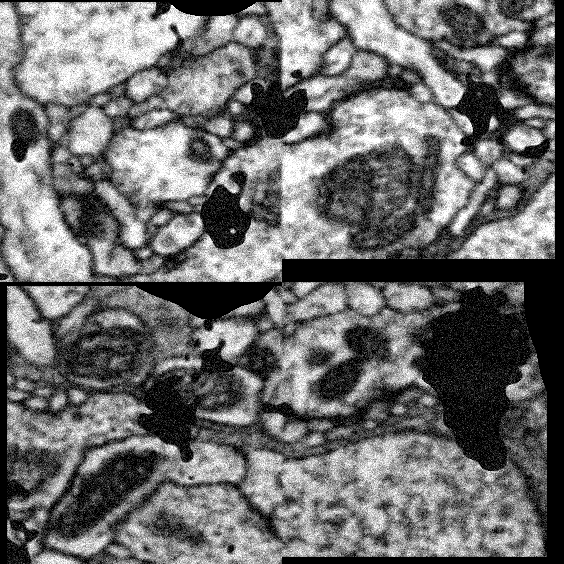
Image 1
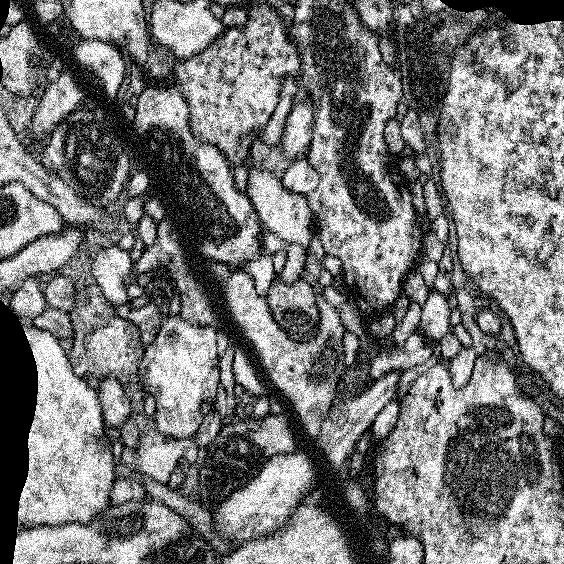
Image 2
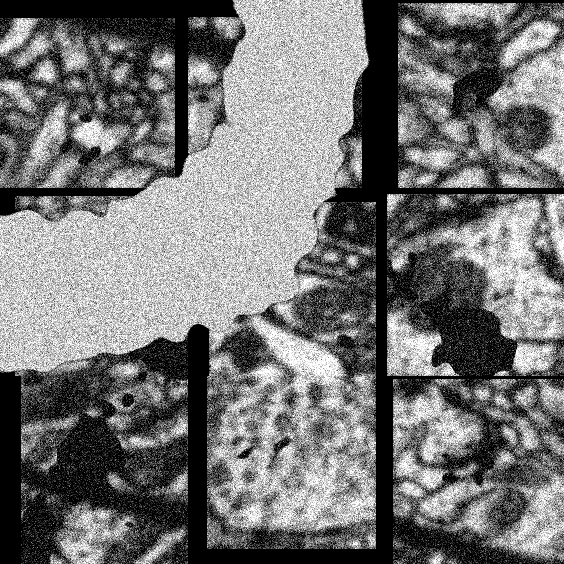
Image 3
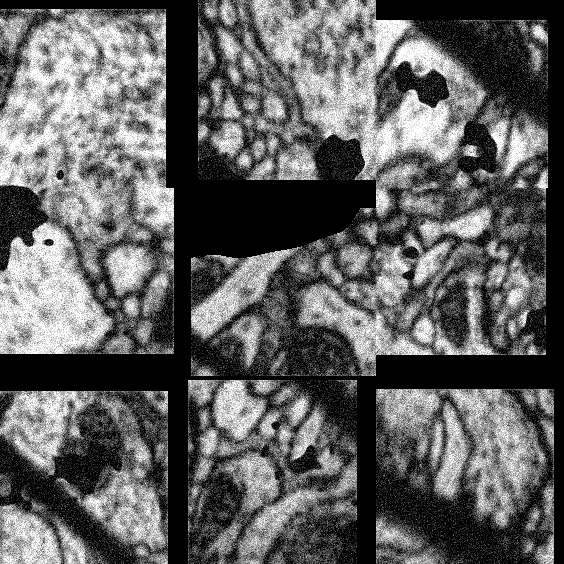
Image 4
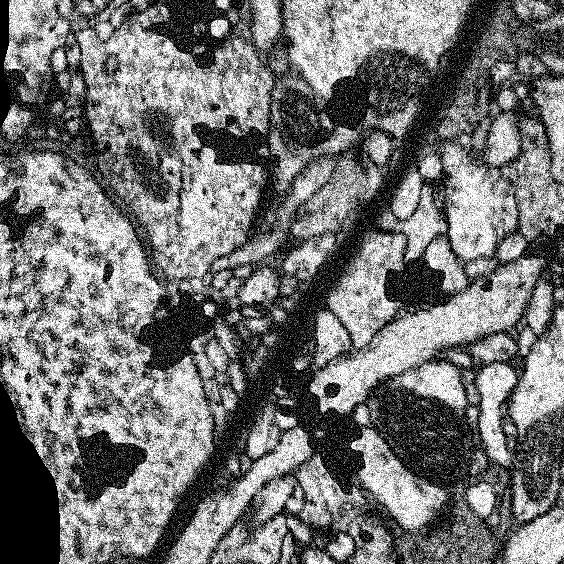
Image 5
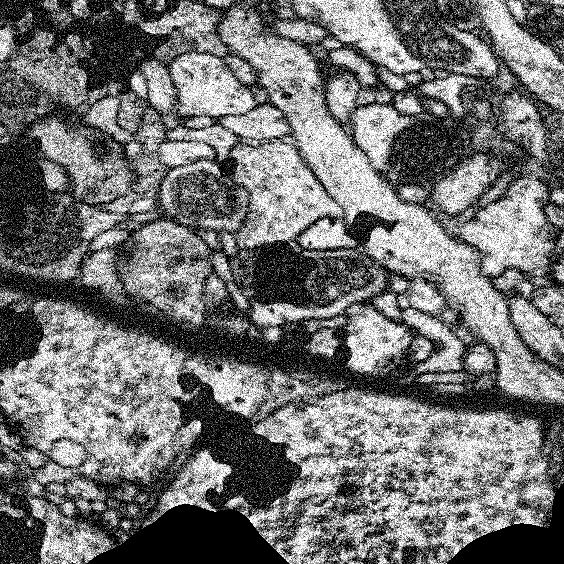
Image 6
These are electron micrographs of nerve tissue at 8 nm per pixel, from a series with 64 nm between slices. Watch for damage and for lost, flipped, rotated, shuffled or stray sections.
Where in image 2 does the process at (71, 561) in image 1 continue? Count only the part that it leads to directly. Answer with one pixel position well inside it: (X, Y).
(270, 244)

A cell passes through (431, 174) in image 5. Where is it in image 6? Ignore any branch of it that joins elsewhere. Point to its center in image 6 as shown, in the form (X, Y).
(162, 95)

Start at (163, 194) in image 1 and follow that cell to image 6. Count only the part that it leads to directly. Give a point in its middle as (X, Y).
(205, 86)

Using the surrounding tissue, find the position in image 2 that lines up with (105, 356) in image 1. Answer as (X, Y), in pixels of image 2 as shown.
(93, 163)

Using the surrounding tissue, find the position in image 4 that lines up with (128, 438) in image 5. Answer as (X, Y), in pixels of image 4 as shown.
(78, 147)

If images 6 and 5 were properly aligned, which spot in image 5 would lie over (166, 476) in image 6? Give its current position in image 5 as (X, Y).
(110, 180)

